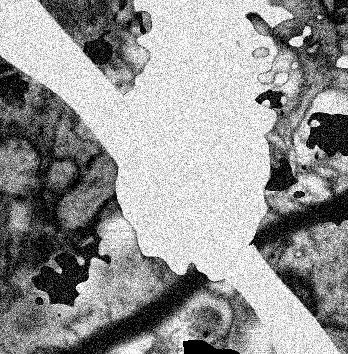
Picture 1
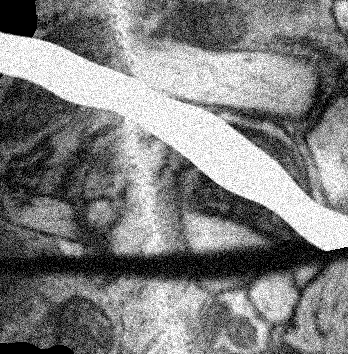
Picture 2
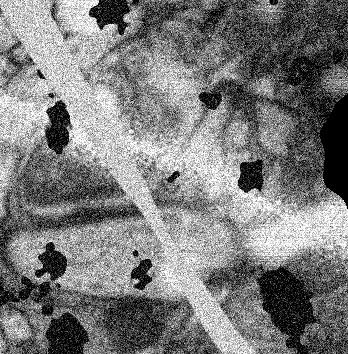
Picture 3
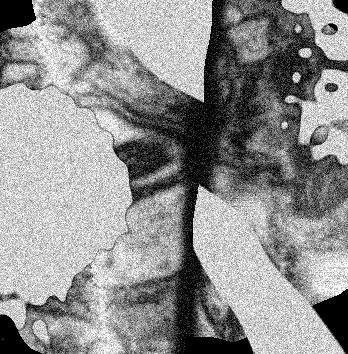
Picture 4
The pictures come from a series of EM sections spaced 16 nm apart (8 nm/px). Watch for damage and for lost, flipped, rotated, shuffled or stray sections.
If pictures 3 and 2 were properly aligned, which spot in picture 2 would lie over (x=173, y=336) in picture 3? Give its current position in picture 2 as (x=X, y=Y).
(x=176, y=7)

